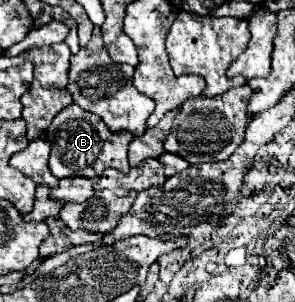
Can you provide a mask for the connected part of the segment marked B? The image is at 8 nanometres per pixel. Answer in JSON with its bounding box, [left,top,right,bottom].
[46,105,132,181]

